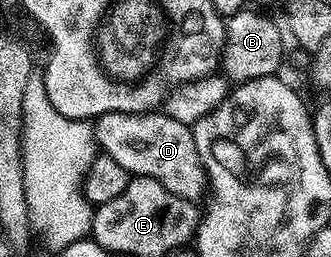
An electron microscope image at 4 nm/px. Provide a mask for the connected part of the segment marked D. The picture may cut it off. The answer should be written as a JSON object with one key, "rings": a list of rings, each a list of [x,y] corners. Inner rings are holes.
{"rings":[[[164,111],[152,112],[105,112],[96,117],[93,129],[97,137],[97,147],[102,153],[115,162],[119,162],[130,177],[146,176],[155,178],[171,194],[184,200],[201,202],[211,188],[211,180],[207,169],[199,158],[199,150],[195,146],[193,129],[183,122],[175,122],[175,118],[166,116]]]}

